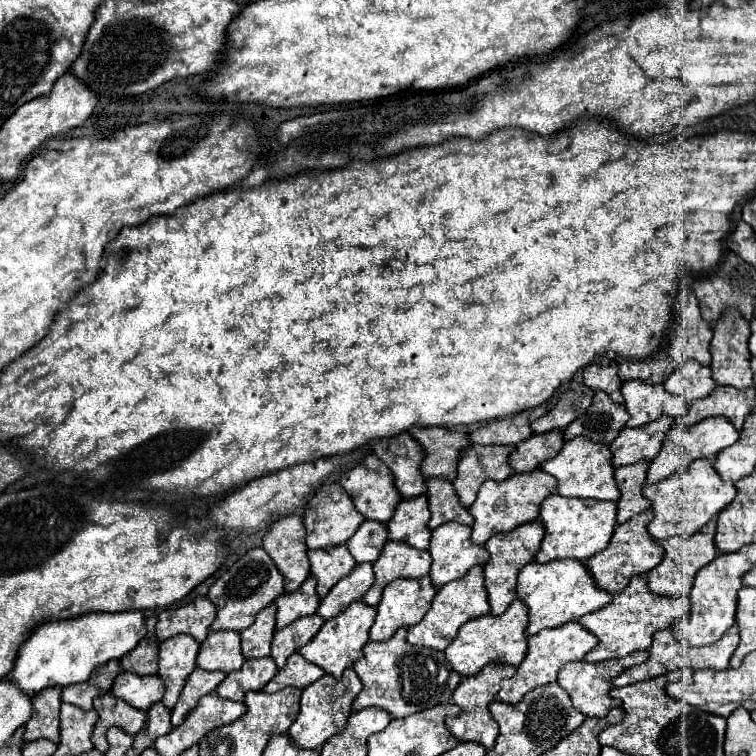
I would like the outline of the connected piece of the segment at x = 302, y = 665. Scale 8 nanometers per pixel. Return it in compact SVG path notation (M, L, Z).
M291 654L285 668L279 670L279 674L275 678L271 678L267 682L267 686L263 688L265 692L277 692L285 686L295 686L295 688L305 688L309 684L313 684L315 680L319 680L325 674L325 670L321 670L317 664L307 662L301 654Z

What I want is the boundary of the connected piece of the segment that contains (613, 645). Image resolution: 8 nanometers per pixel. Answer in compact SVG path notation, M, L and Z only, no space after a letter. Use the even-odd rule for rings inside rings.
M633 576L631 582L613 596L613 602L605 608L583 616L579 622L599 638L599 644L585 654L587 662L601 662L609 658L621 658L637 650L647 650L653 642L653 634L667 630L671 622L687 616L691 610L689 596L657 596L649 590L645 576Z

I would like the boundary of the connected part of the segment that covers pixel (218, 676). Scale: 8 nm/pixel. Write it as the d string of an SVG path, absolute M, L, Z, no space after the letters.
M195 668L193 674L187 678L187 684L181 692L181 698L177 702L177 706L171 710L171 722L173 726L181 726L185 716L197 706L199 698L205 694L211 694L217 690L217 686L225 680L225 672L209 672L209 670L201 670Z

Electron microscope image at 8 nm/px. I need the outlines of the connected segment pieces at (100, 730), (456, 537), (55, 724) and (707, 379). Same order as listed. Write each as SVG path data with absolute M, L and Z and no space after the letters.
M107 692L105 696L97 698L93 702L93 706L95 706L97 714L99 714L99 720L97 720L95 730L93 730L93 744L103 754L109 748L109 742L107 742L107 730L109 728L119 726L125 732L135 736L145 724L147 712L137 710L137 708L129 708L129 704L119 700L117 696L113 696L113 692Z
M447 522L435 528L429 552L433 556L429 576L435 588L463 578L469 568L489 560L485 546L471 542L471 528L459 522Z
M47 688L33 698L33 714L27 722L25 740L47 738L59 744L59 706L63 688Z
M685 360L665 380L665 390L683 396L689 404L709 396L715 386L717 384L711 376L711 366L703 366L697 360Z

